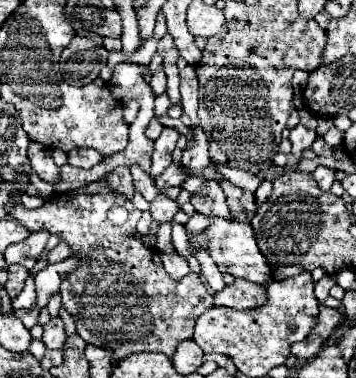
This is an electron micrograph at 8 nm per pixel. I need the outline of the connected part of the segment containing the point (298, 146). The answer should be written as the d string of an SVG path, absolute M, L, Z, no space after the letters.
M299 124L299 126L295 126L295 128L291 130L289 140L291 140L291 144L293 144L293 154L295 154L297 160L301 160L301 152L303 152L303 150L311 148L311 144L315 142L315 138L317 138L317 134L315 134L315 132L309 132L303 124Z

